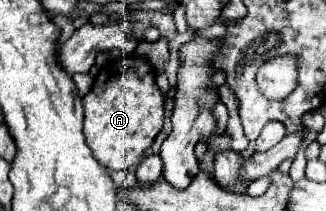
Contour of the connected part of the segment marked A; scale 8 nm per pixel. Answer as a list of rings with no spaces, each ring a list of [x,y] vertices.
[[[121,55],[101,67],[101,73],[95,77],[91,91],[83,97],[83,111],[85,111],[85,123],[83,123],[83,135],[89,149],[93,149],[93,157],[109,171],[123,171],[123,169],[135,169],[143,157],[143,153],[151,147],[157,133],[163,129],[163,95],[155,83],[155,69],[149,61],[137,57],[137,55]]]

